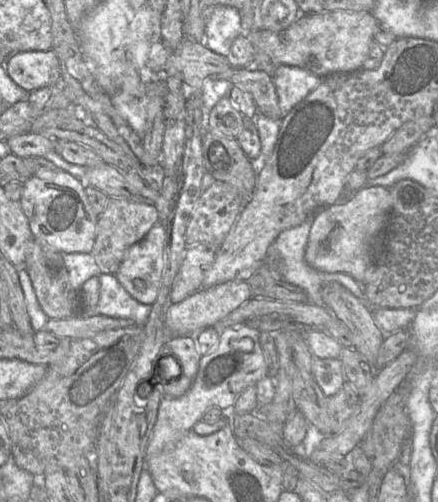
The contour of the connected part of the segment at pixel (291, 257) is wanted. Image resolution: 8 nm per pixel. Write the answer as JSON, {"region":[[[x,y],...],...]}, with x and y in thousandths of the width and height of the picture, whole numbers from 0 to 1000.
{"region":[[[715,432],[696,438],[683,450],[644,460],[628,480],[614,490],[607,504],[607,526],[619,538],[630,538],[639,552],[655,564],[692,574],[701,586],[701,602],[721,610],[742,610],[735,594],[737,572],[756,562],[769,562],[790,572],[811,592],[833,596],[829,566],[815,562],[790,544],[749,544],[712,534],[696,518],[699,488],[712,450]]]}

